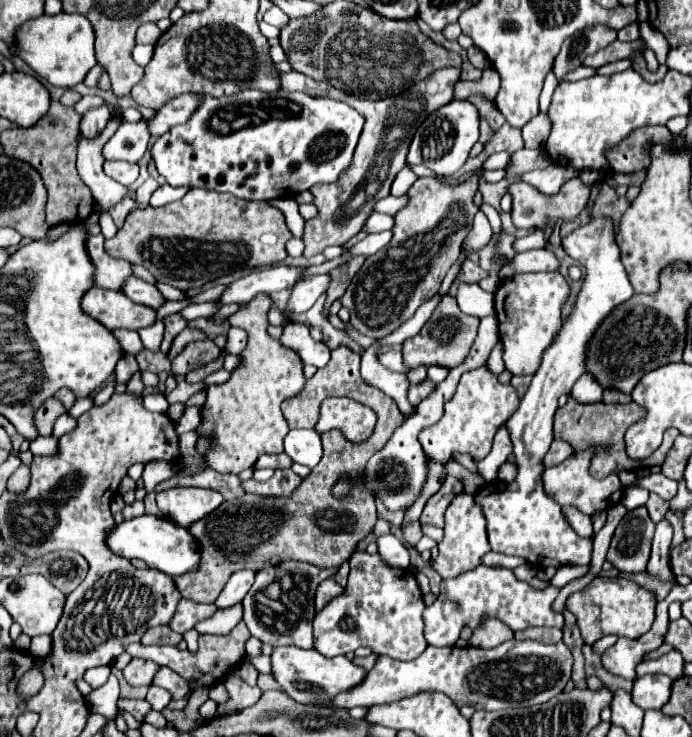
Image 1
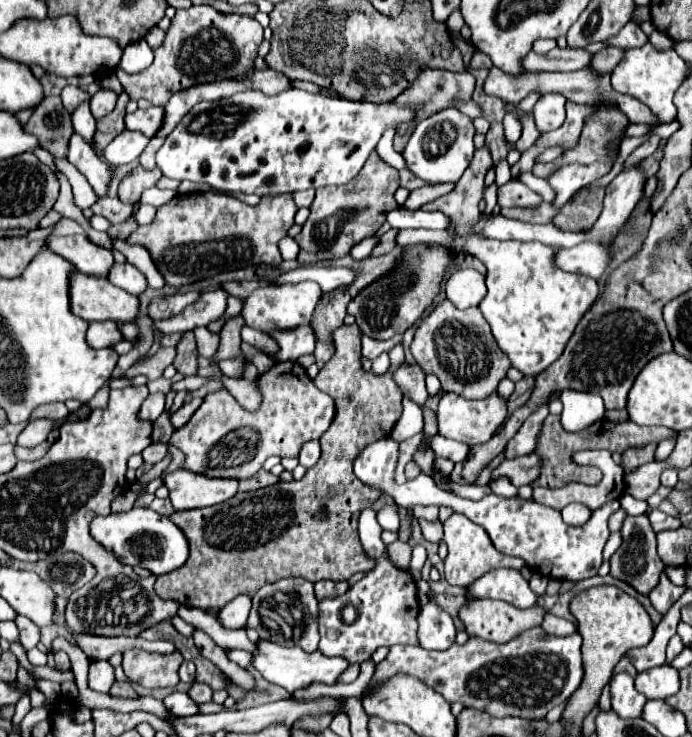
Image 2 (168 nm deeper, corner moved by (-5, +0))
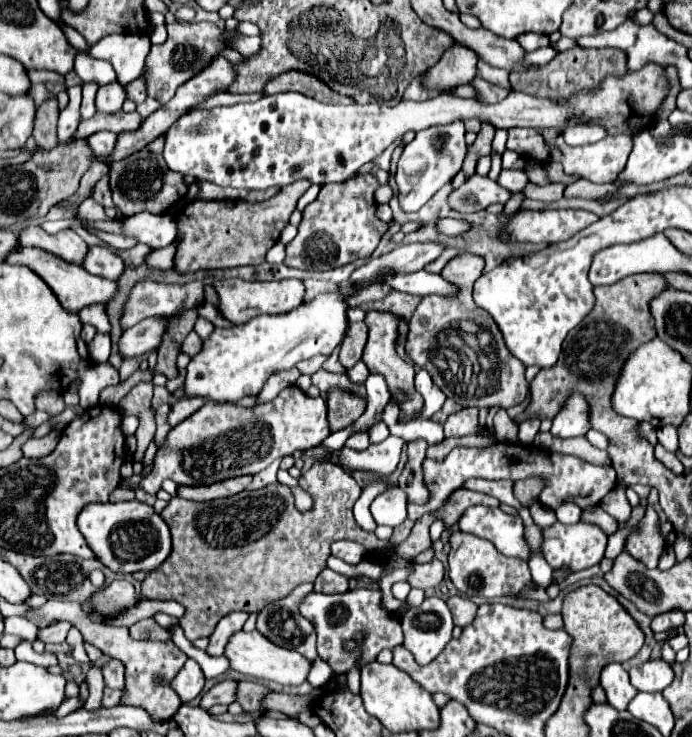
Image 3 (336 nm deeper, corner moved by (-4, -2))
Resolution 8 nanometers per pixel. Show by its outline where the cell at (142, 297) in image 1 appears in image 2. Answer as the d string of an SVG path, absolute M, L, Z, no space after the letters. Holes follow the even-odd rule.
M113 263L107 279L113 285L117 285L117 287L125 289L127 293L133 293L133 295L143 293L145 287L147 287L145 275L131 263Z

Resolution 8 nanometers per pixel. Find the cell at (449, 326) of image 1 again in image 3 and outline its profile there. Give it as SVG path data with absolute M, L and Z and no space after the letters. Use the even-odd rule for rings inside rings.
M458 255L446 263L442 269L444 277L460 287L460 295L456 299L446 299L438 295L428 295L420 301L414 317L410 319L410 331L406 341L408 357L422 369L430 373L434 383L444 391L448 399L454 399L462 407L512 407L524 401L528 393L528 383L524 379L524 365L508 353L500 335L494 331L496 323L492 317L478 309L472 301L472 285L480 277L484 261L478 255ZM472 319L480 325L478 333L470 335L462 329L446 335L446 325L460 325L460 321Z

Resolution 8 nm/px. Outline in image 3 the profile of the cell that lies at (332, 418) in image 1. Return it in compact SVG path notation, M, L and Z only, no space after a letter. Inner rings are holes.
M298 385L282 389L276 399L254 409L234 409L232 403L206 401L194 415L168 433L166 447L156 453L152 473L132 487L134 491L142 489L156 495L164 479L172 479L178 485L212 485L230 477L256 475L272 461L298 449L312 449L326 437L326 401L306 395Z

